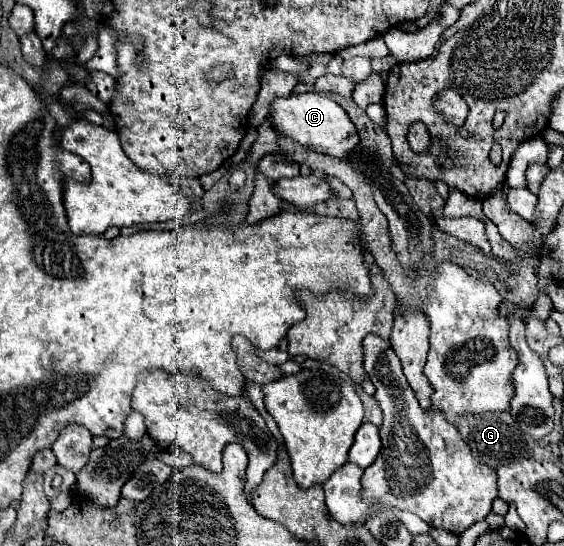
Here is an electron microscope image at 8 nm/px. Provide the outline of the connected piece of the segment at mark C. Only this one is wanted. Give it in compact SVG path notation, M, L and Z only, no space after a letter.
M324 93L278 97L270 105L270 119L276 131L282 131L286 137L292 137L296 143L338 159L350 157L360 143L360 135L354 123L350 121L348 113L332 97Z

